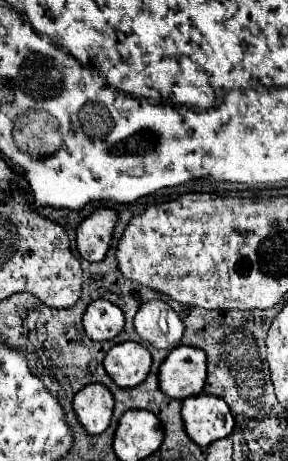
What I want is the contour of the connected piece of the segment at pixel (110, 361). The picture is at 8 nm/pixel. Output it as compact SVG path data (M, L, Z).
M126 341L114 345L108 351L104 367L118 387L128 389L140 385L148 377L152 367L152 355L140 343Z

